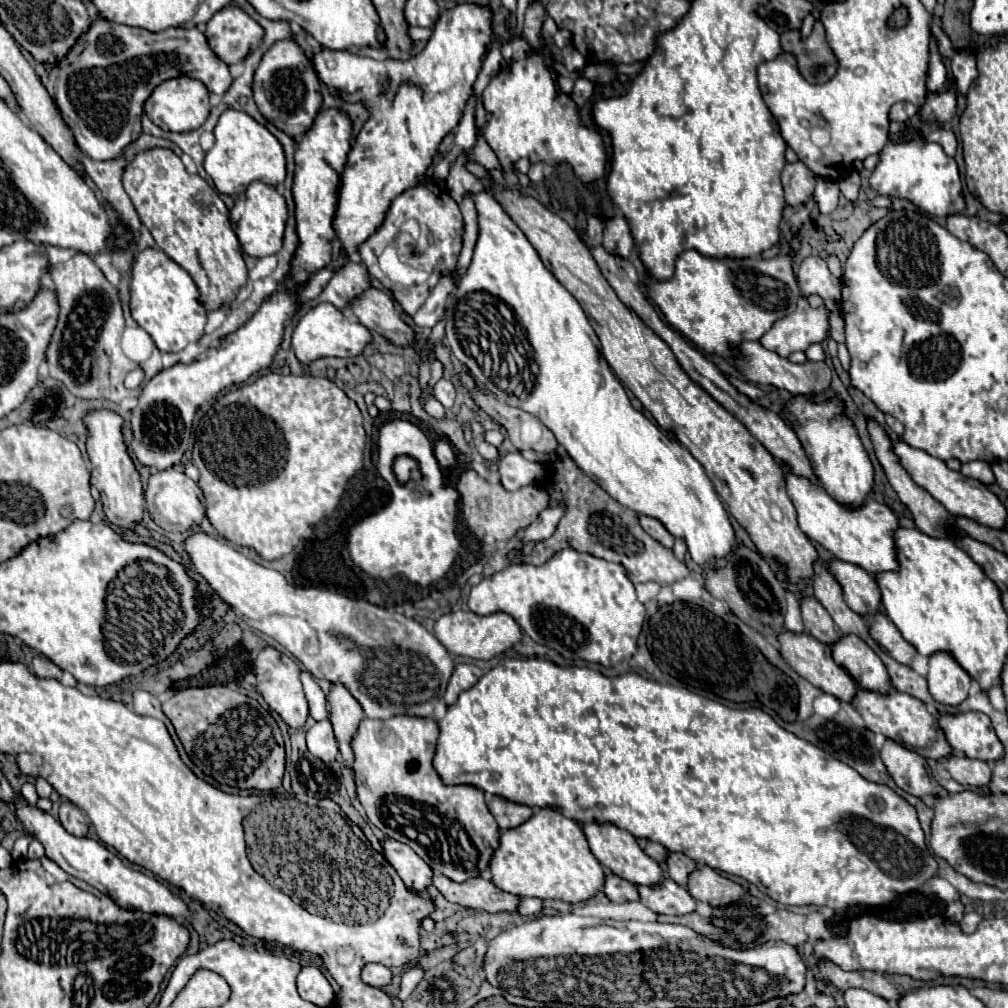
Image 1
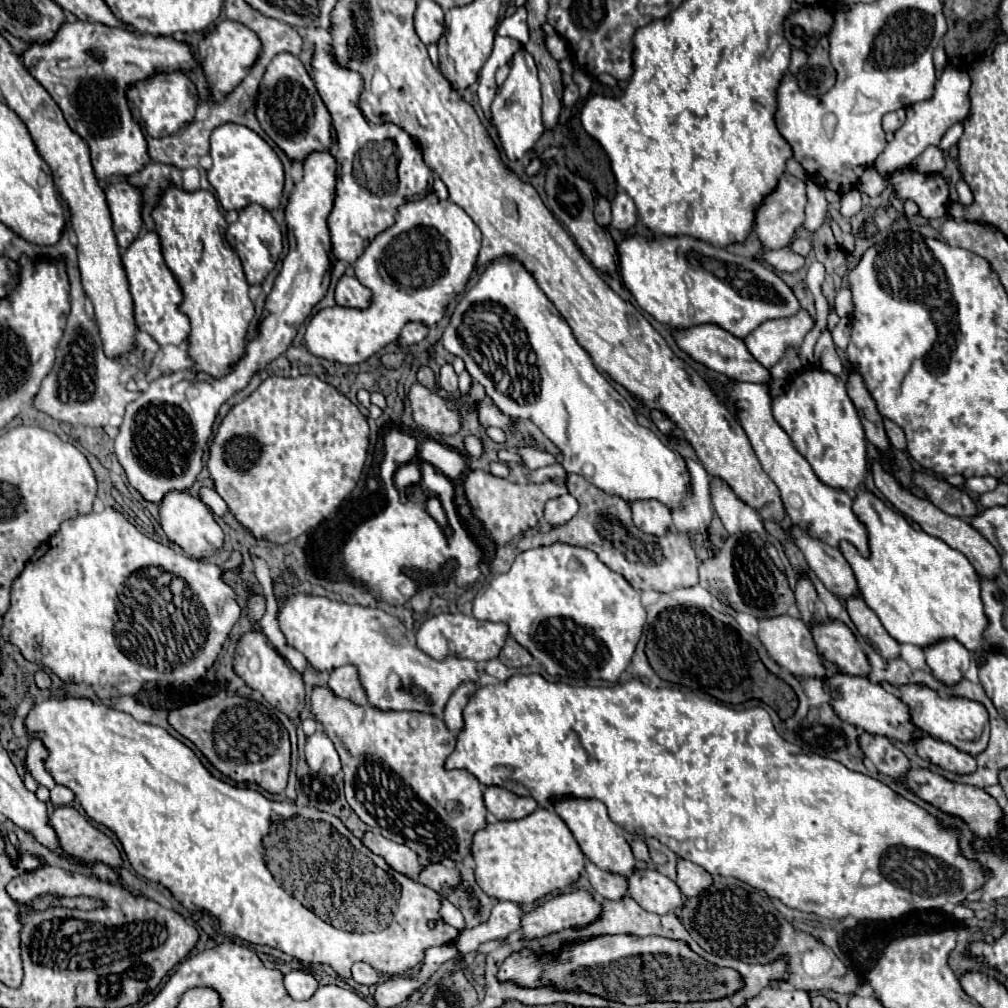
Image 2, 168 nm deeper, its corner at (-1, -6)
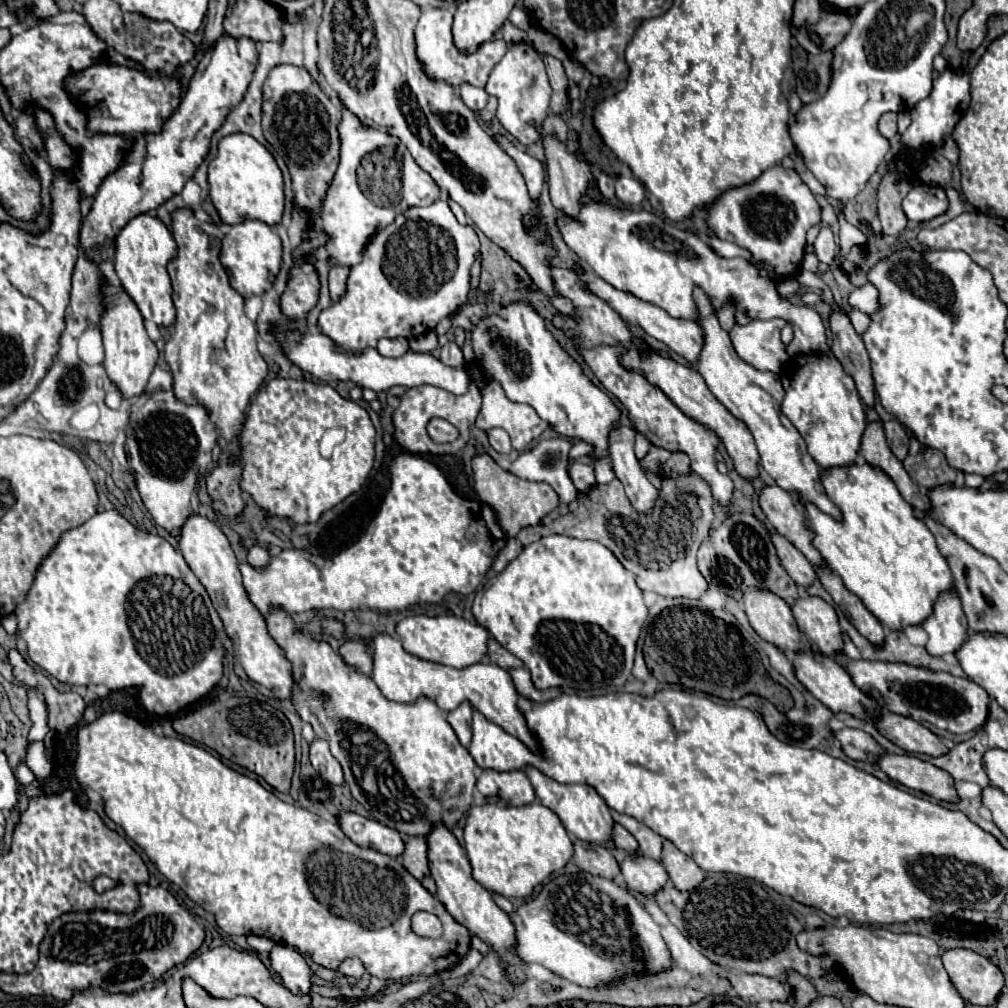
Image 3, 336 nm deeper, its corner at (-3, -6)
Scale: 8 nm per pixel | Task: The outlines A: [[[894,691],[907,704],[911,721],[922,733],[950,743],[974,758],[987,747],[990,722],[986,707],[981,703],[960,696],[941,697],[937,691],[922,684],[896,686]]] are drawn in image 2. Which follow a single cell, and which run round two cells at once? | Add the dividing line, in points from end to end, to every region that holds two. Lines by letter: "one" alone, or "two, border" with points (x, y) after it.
A: one

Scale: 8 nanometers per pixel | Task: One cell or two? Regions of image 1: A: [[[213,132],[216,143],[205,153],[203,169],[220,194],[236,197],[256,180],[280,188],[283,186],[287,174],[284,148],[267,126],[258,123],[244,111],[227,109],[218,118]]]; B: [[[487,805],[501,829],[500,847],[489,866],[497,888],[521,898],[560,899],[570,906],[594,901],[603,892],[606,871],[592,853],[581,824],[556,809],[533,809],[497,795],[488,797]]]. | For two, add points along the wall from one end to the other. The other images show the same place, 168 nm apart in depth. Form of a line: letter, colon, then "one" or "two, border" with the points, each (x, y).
A: one
B: two, border (534, 809), (533, 813), (526, 820), (517, 826), (501, 831)

